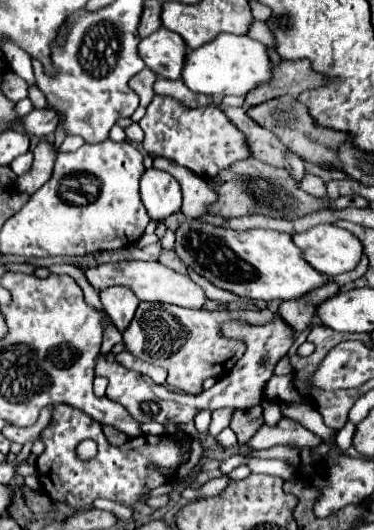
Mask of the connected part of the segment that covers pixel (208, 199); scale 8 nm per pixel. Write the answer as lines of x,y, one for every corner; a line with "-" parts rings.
157,158
153,160
153,164
155,168
165,170
179,182
183,196
180,210
187,218
201,218
203,214
207,214
205,208
207,204
215,202
215,192
207,186
205,178
171,160

